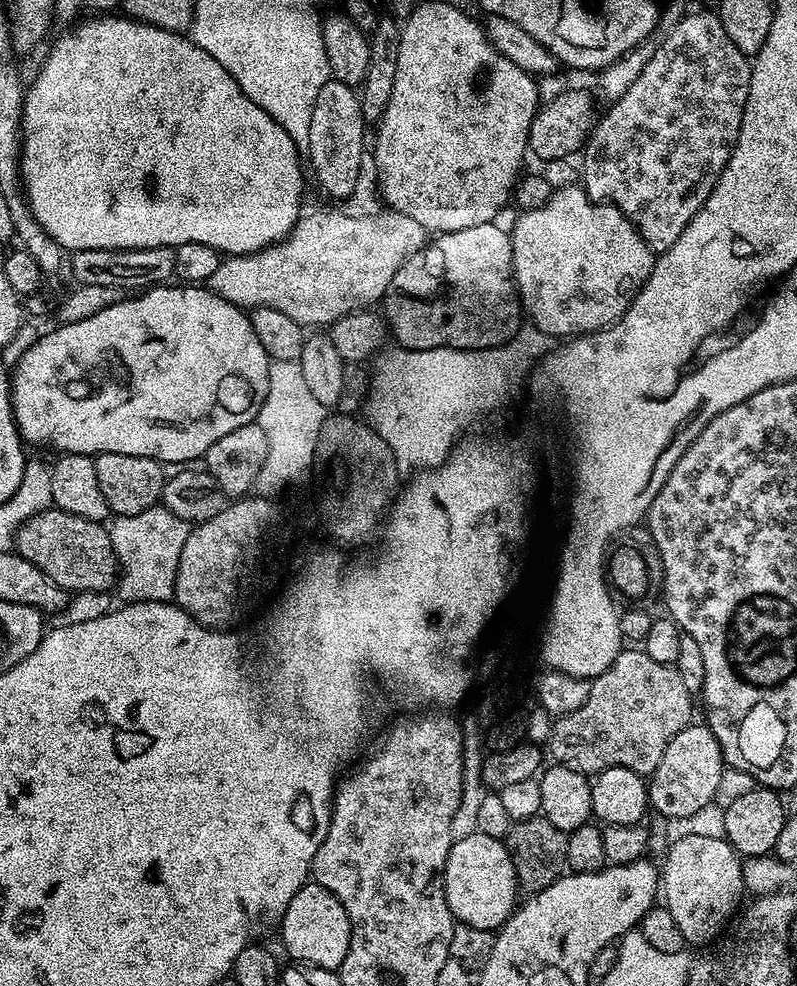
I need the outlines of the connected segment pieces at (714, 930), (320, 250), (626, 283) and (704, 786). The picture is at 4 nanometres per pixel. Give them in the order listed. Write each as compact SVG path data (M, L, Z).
M684 836L674 841L664 868L662 864L662 900L689 945L714 939L745 895L741 857L727 839L717 836Z
M384 208L360 216L342 210L318 210L301 215L291 234L278 243L248 255L225 257L206 284L212 292L245 310L270 306L289 315L304 328L316 328L318 324L330 326L346 313L367 309L374 302L379 303L402 262L424 248L427 242L427 229L415 215L399 209Z
M583 186L576 188L557 187L552 193L552 197L542 206L538 206L529 212L521 211L520 217L516 220L516 225L510 228L512 238L512 283L516 285L516 295L520 297L521 309L532 321L531 327L542 330L549 338L571 338L573 336L585 336L588 332L601 332L604 328L609 328L615 320L619 320L624 315L625 310L632 304L632 299L638 294L640 287L650 278L650 274L656 265L657 253L640 236L640 231L629 222L614 205L607 202L597 202L588 196L588 191Z
M693 722L672 739L670 746L666 746L662 762L658 762L656 771L651 773L647 781L649 805L676 820L696 816L708 803L711 805L715 801L725 767L718 738L703 723Z

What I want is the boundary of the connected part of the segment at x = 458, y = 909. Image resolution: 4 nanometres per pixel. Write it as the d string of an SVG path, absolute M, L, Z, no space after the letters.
M481 832L453 840L452 849L446 858L444 893L453 917L459 923L488 932L502 927L518 904L516 871L507 843Z

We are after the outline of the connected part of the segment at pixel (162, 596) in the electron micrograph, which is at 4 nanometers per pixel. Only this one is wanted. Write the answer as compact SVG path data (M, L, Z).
M153 506L133 516L116 516L108 528L114 546L121 601L137 604L173 599L172 590L180 551L190 531L187 520L176 517L163 506Z

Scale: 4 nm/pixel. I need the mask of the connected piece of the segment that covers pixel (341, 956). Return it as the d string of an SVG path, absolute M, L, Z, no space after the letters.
M315 882L303 884L298 894L290 898L290 906L286 906L286 914L278 925L279 932L284 939L285 950L300 966L339 970L350 950L352 927L346 914L346 906L338 902L334 893Z

